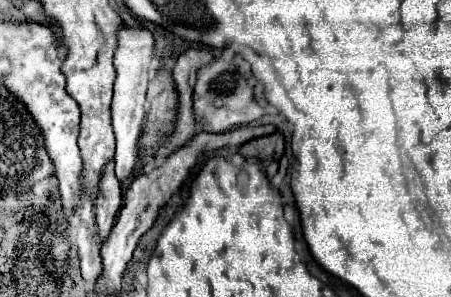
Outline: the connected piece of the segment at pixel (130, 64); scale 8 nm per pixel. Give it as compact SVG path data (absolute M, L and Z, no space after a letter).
M124 28L118 32L118 50L114 54L116 66L116 82L114 82L114 98L112 98L112 128L116 134L116 176L118 180L126 180L136 162L138 162L138 140L142 136L142 124L146 120L146 86L150 76L154 38L146 28Z

